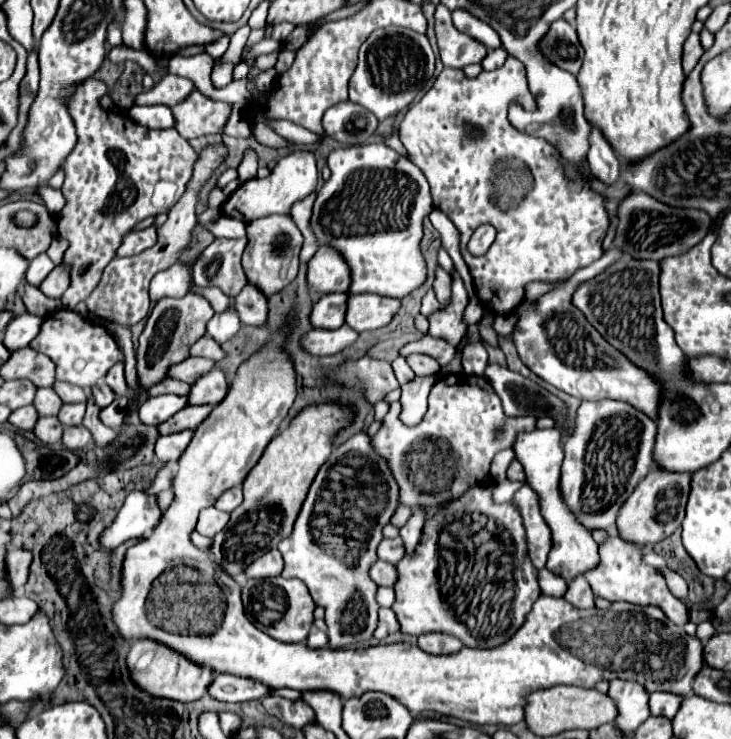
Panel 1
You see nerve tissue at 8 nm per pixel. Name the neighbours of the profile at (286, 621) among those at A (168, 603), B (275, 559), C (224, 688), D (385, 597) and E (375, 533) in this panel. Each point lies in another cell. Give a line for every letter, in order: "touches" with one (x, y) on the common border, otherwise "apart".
A: touches (271, 636)
B: touches (262, 578)
C: apart
D: apart
E: touches (304, 584)

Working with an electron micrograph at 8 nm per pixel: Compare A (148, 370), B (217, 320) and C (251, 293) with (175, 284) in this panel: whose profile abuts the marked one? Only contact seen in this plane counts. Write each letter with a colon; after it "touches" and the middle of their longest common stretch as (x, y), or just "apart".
A: touches (172, 297)
B: apart
C: apart

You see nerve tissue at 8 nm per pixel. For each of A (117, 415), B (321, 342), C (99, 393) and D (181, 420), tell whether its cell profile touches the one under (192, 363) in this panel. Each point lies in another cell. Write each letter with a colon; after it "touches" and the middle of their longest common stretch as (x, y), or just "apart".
A: apart
B: apart
C: apart
D: apart

